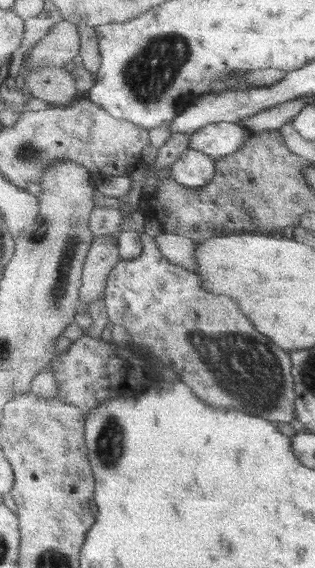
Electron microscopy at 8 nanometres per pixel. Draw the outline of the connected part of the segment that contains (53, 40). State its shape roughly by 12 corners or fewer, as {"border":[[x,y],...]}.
{"border":[[60,21],[27,54],[63,68],[81,54],[79,27]]}

